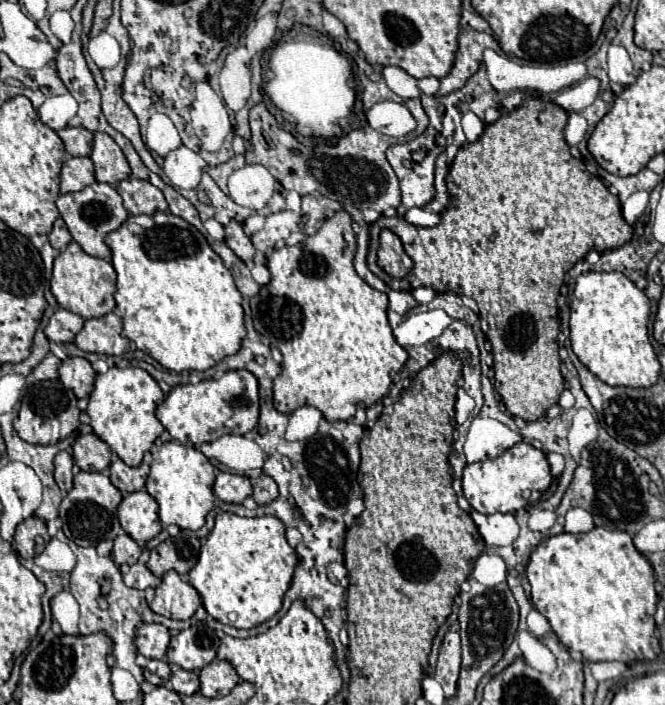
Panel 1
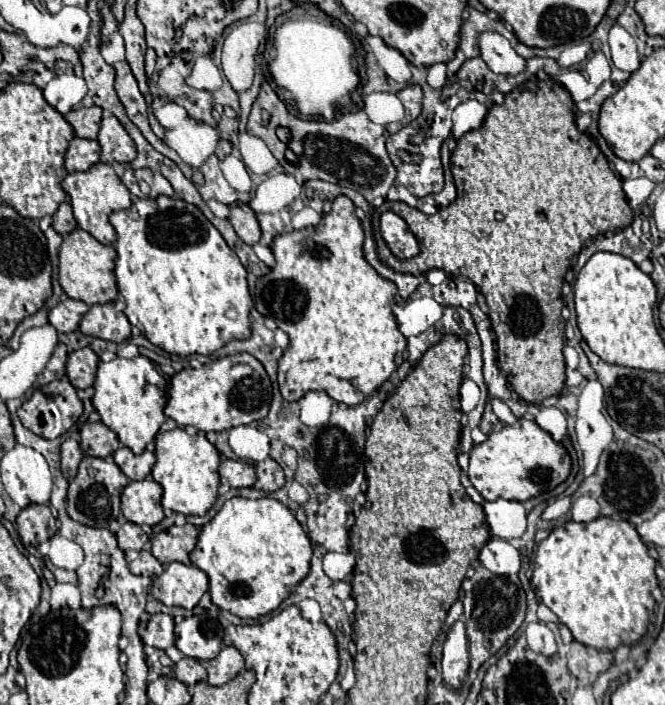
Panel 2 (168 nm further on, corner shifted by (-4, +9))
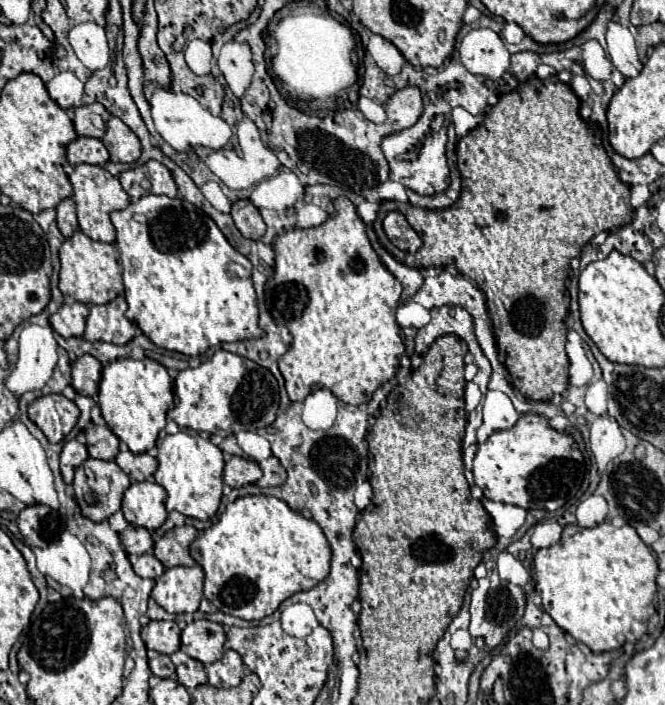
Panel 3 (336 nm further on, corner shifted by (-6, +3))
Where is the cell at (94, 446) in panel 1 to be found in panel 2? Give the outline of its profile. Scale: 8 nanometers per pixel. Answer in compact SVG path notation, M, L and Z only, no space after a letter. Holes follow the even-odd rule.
M101 421L83 425L81 449L85 455L105 459L105 457L111 457L119 447L121 447L121 443L119 443L117 435L107 425L103 425Z

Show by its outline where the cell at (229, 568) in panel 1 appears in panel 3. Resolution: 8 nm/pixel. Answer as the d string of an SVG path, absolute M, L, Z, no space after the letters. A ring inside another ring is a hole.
M245 495L229 503L215 525L191 543L191 557L205 571L205 597L223 613L263 619L287 597L329 575L331 547L321 527L271 495Z

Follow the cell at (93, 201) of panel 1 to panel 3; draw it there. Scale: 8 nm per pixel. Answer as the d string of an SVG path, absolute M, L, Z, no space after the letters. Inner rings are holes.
M77 165L73 173L69 175L69 181L73 185L73 201L77 205L77 217L79 217L79 229L89 235L95 241L113 243L115 241L115 227L109 219L111 211L125 209L129 205L129 195L121 187L119 179L113 177L105 167L99 165Z

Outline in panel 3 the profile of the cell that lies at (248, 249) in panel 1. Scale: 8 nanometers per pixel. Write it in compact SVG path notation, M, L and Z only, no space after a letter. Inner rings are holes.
M249 199L235 201L233 209L231 209L231 217L233 217L237 229L243 233L243 237L255 239L255 241L259 241L263 237L263 233L265 233L263 217L261 217L259 209L253 207L253 203Z

